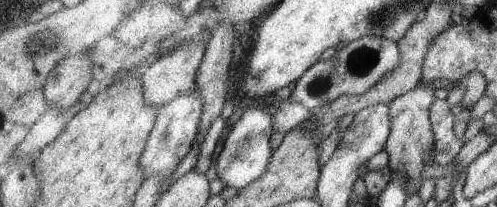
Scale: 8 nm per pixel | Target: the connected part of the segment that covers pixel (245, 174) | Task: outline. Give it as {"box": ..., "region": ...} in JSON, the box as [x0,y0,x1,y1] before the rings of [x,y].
{"box":[216,107,273,191],"region":[[[259,107],[250,108],[229,129],[223,144],[223,149],[218,155],[216,169],[217,177],[227,185],[238,191],[261,179],[269,169],[273,147],[271,147],[271,135],[273,135],[273,114],[267,109]]]}

